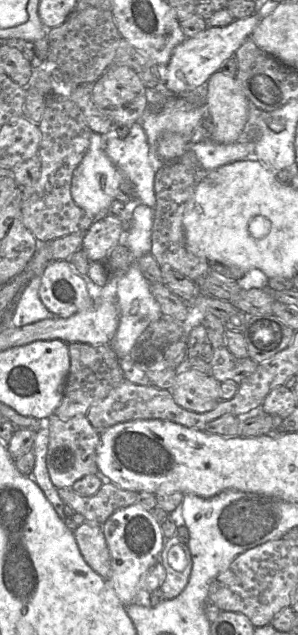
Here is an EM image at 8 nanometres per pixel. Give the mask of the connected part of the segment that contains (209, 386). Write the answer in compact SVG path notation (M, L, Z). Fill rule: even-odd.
M181 371L177 374L171 392L175 402L182 408L205 413L219 403L221 383L210 374L198 371Z

